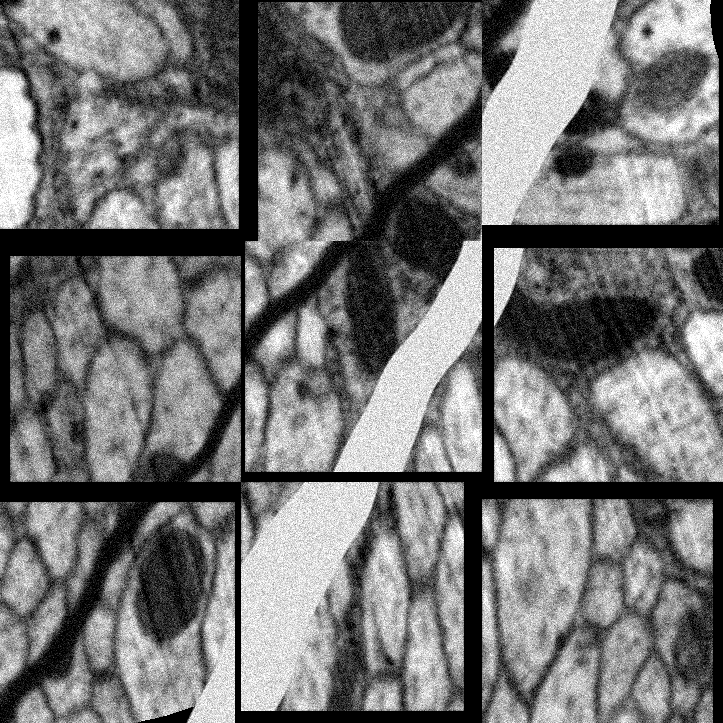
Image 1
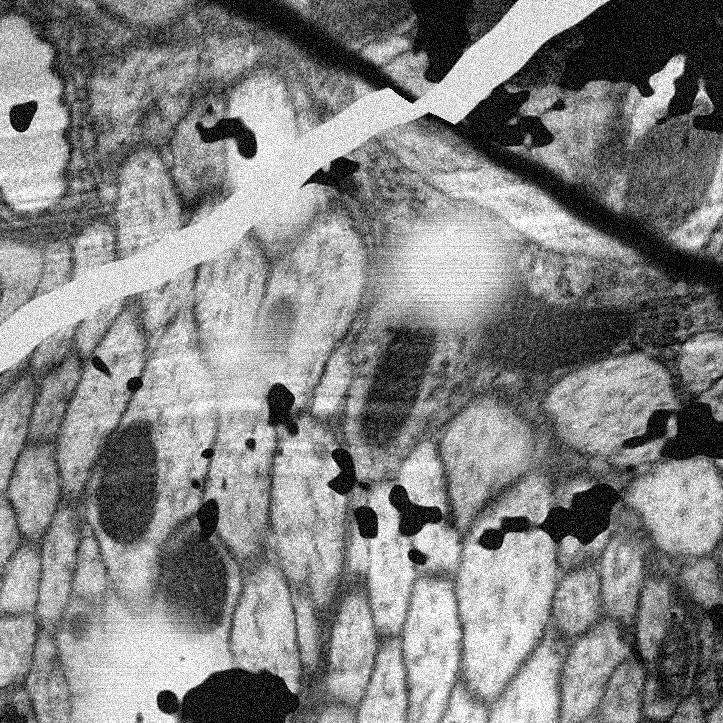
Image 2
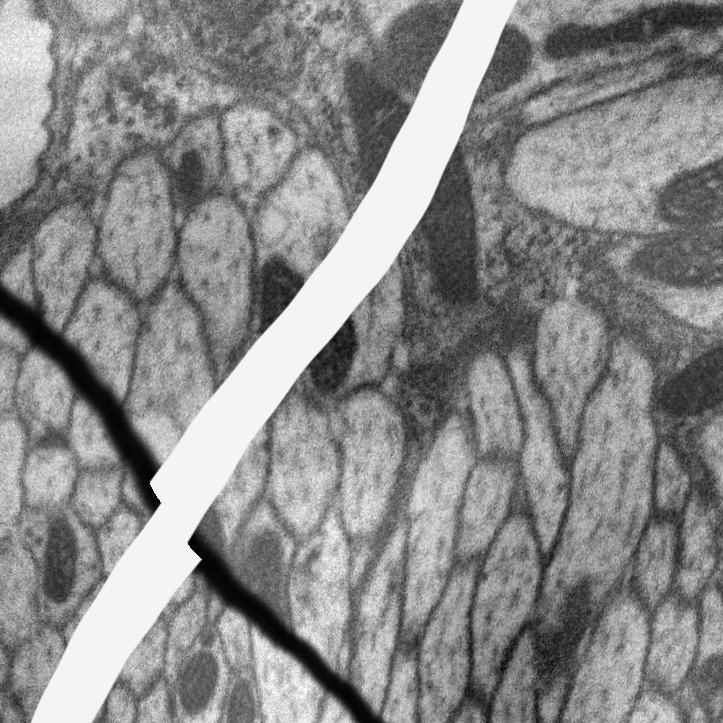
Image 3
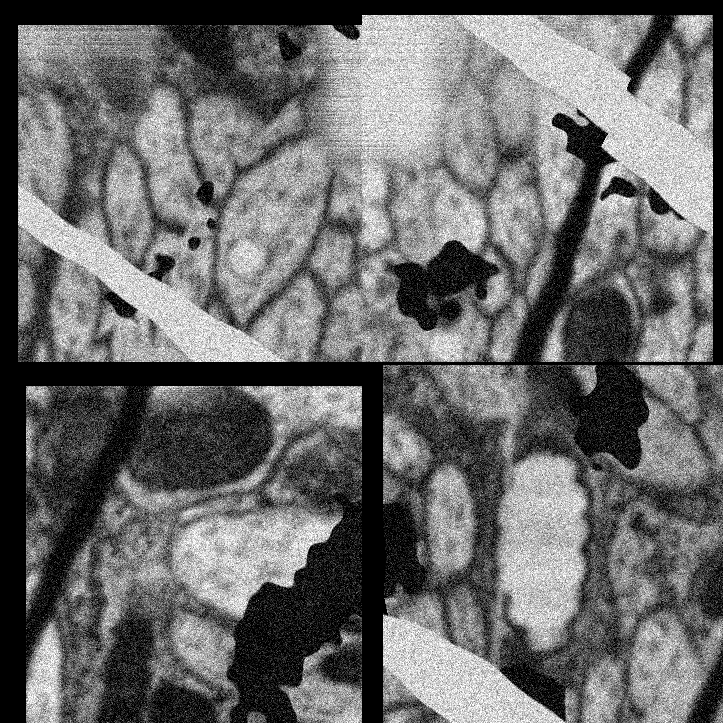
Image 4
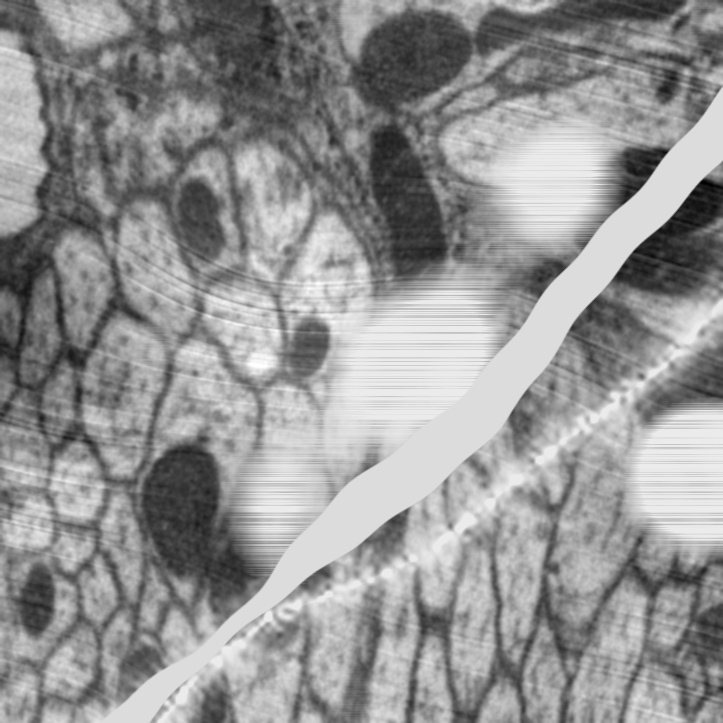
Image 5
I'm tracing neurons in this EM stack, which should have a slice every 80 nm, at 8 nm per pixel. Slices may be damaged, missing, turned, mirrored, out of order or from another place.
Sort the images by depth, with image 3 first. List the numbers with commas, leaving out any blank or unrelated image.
3, 5, 4, 1, 2

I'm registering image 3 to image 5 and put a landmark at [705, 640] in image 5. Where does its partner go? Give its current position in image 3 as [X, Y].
[700, 697]

